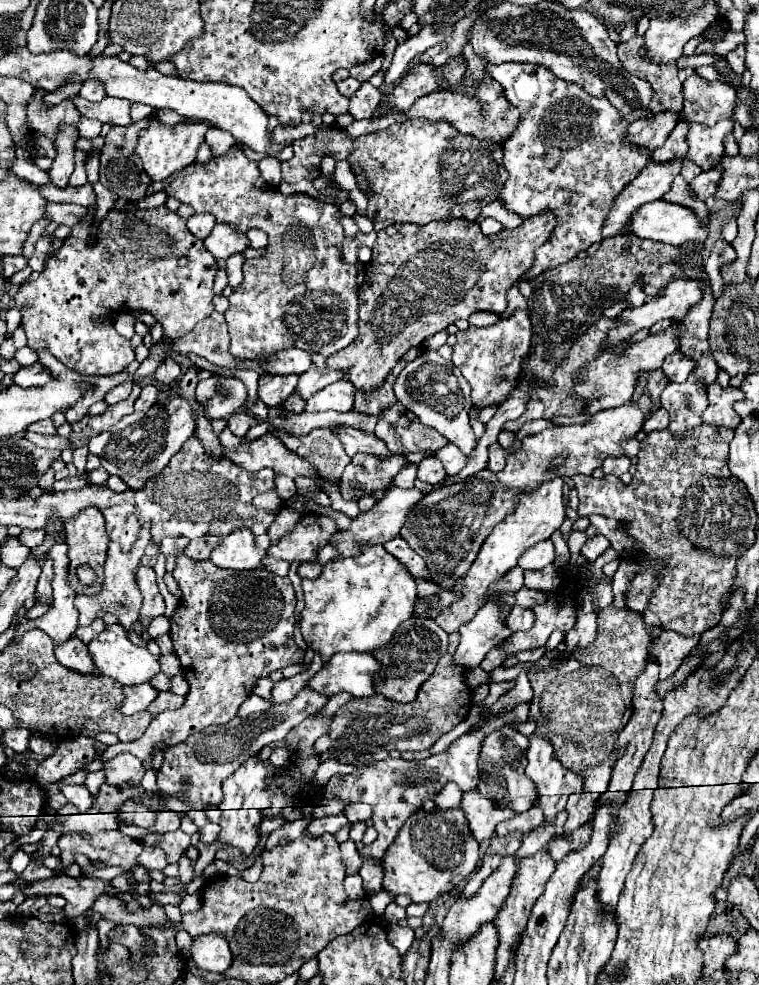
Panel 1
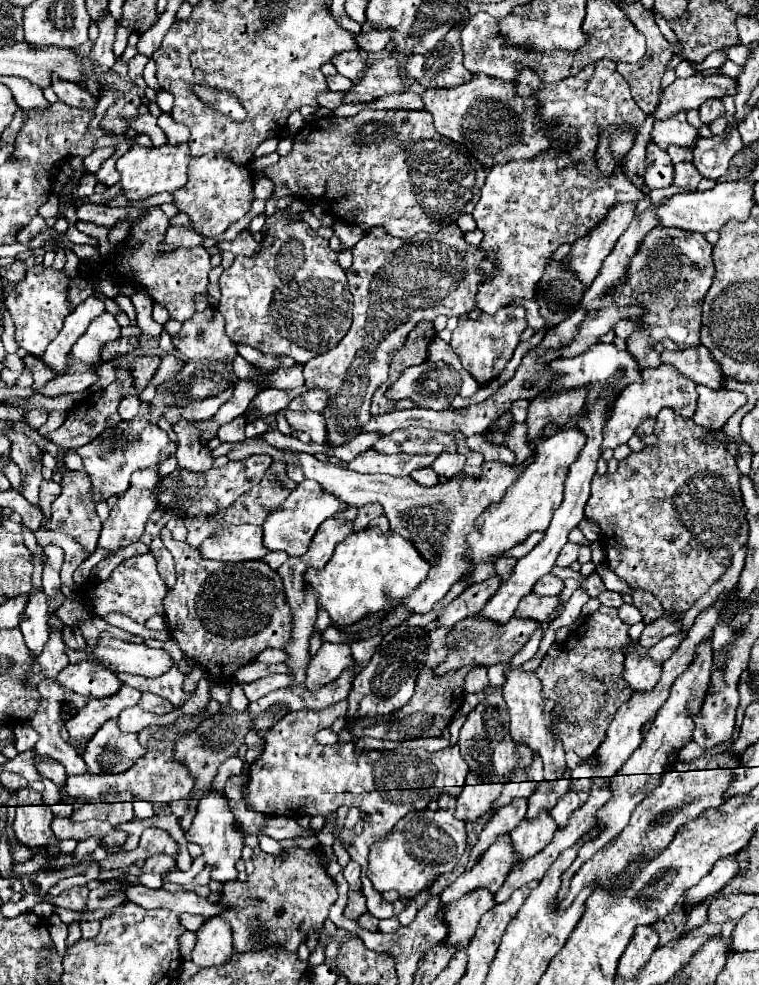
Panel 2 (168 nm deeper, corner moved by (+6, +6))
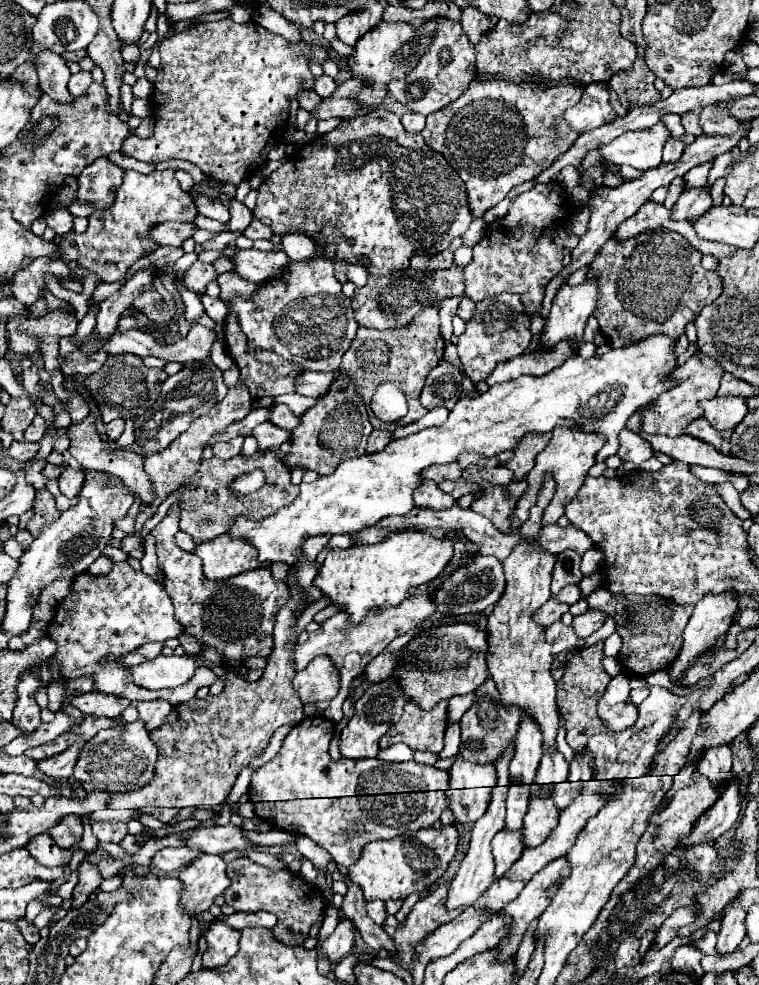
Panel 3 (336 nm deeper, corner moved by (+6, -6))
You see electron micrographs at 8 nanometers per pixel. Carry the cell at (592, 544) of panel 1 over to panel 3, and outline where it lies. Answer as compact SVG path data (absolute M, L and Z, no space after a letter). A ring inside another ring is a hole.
M563 551L557 555L555 569L553 569L553 583L551 583L553 593L565 587L567 583L577 583L583 577L579 571L579 563L581 563L581 557L575 551Z

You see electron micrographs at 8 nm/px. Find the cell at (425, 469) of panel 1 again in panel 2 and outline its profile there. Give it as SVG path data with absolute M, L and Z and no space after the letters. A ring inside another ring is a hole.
M423 467L423 469L417 469L411 473L411 477L419 483L419 485L425 485L425 487L433 487L439 483L439 475L431 469L431 467Z

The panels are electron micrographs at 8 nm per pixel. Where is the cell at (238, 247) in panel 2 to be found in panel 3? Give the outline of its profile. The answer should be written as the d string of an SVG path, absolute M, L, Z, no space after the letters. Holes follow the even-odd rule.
M243 249L231 257L233 273L249 283L263 283L273 275L279 275L281 269L289 263L285 251L259 251L259 249Z

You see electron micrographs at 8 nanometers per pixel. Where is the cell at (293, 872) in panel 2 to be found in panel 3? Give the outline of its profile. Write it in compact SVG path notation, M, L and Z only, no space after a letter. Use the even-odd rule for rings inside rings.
M239 857L227 863L229 865L229 877L231 887L225 891L225 901L235 911L269 911L277 917L277 927L273 927L273 935L277 941L295 947L303 945L303 941L309 937L309 929L315 923L325 921L327 913L327 901L319 887L307 883L301 875L291 873L289 869L273 871L267 867L261 867L253 863L249 857Z

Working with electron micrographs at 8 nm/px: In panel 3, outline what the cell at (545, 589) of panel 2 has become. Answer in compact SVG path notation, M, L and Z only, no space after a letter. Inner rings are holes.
M565 585L557 595L553 595L553 599L557 599L559 603L567 603L567 605L573 605L581 599L581 591L577 585Z

